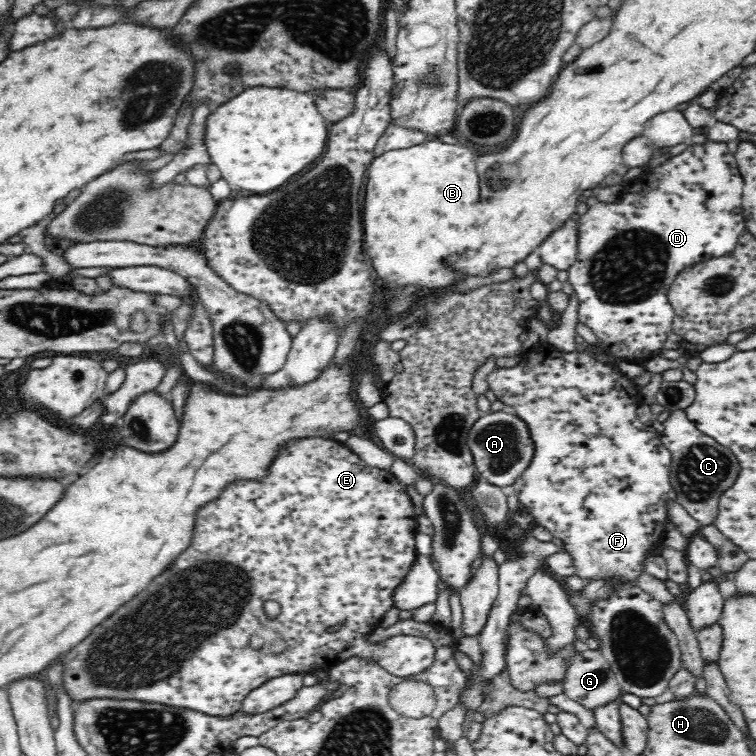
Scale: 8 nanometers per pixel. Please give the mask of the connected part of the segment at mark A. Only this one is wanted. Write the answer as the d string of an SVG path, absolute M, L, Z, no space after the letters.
M505 410L482 414L467 435L467 445L474 460L477 481L486 481L500 488L513 485L531 464L534 456L533 444L525 422L512 412Z

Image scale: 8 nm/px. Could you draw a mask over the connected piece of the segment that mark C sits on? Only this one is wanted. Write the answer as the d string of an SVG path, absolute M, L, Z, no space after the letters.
M673 410L663 425L660 437L672 456L669 477L675 498L700 525L713 524L719 513L720 496L734 486L742 472L740 460L732 450L696 428L685 410Z

